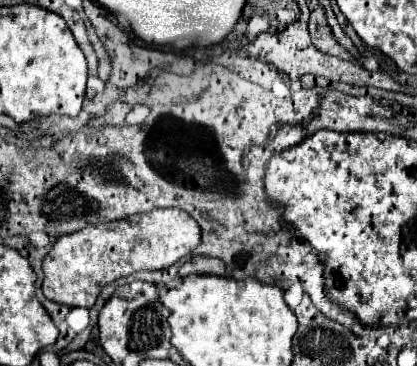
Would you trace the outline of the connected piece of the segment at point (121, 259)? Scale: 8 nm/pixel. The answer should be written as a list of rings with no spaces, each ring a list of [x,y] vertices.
[[[153,209],[149,213],[133,215],[129,219],[119,219],[119,221],[105,221],[97,225],[87,225],[75,233],[61,235],[51,251],[43,259],[43,295],[55,303],[67,305],[67,307],[91,307],[103,289],[103,285],[125,277],[135,271],[153,271],[153,269],[165,269],[177,263],[181,257],[191,253],[199,245],[201,229],[197,221],[187,215],[183,209]]]

